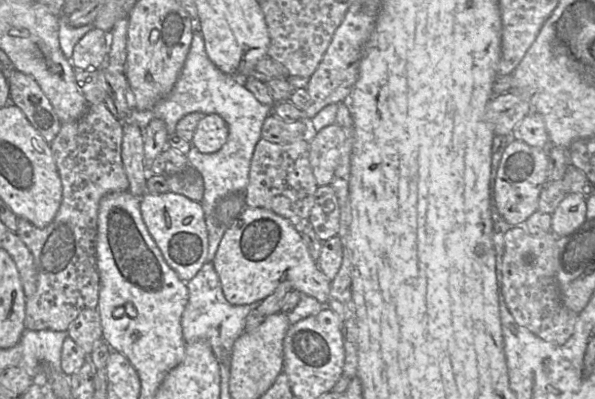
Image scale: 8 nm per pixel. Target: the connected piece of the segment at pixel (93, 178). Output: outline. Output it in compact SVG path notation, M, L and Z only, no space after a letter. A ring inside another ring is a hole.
M105 103L90 104L87 112L83 117L72 122L63 122L61 129L56 137L49 143L52 150L58 174L60 176L62 184L62 200L60 207L53 219L53 221L44 228L38 228L28 220L17 217L17 228L16 234L21 238L24 244L31 251L34 258L34 265L37 271L37 288L34 294L27 298L25 306L25 319L24 326L27 330L56 330L56 331L67 331L69 325L73 320L76 319L78 314L85 308L97 308L99 301L99 289L100 289L100 275L97 268L96 258L96 240L97 240L97 220L99 204L101 199L110 192L126 191L129 188L129 181L124 170L122 162L122 139L123 139L123 126L124 123L118 120L112 112L108 109Z

